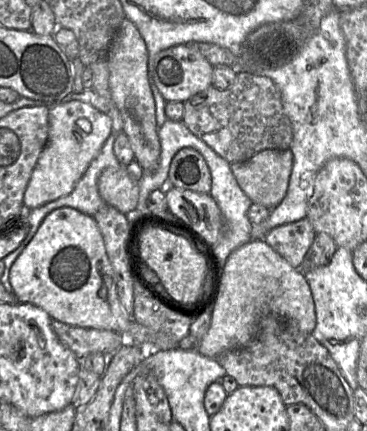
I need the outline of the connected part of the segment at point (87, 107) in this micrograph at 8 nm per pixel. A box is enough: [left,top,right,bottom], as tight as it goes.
[24,100,111,210]

